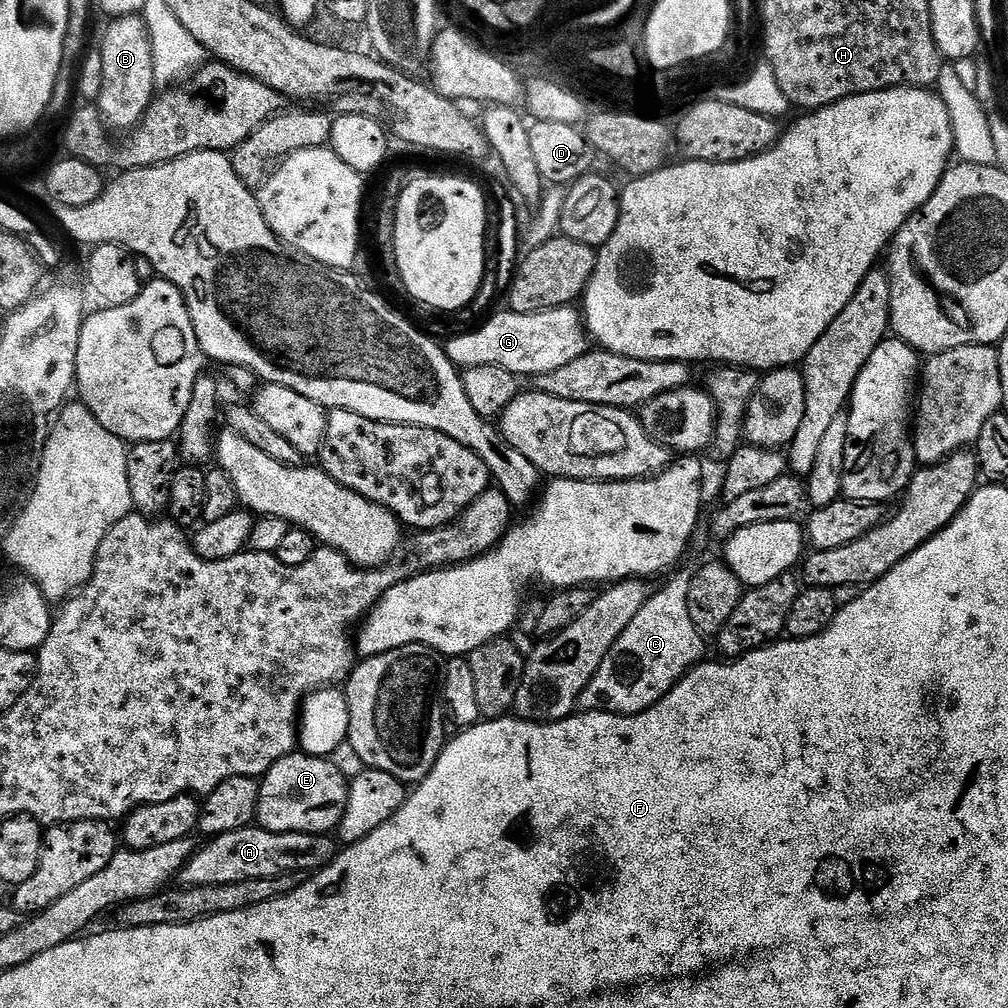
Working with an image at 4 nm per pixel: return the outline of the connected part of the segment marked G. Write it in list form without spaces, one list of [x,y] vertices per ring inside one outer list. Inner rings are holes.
[[[569,306],[529,316],[501,310],[493,320],[486,321],[477,332],[464,332],[446,344],[448,357],[460,370],[479,364],[489,364],[502,366],[522,378],[540,376],[551,368],[565,364],[570,358],[569,354],[579,353],[585,347],[586,324],[581,313],[576,313],[576,310],[575,307]]]

